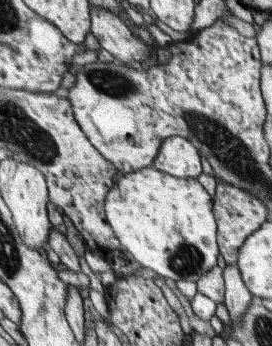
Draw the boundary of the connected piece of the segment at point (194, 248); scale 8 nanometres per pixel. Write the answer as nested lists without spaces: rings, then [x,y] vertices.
[[[147,166],[137,172],[120,174],[116,185],[105,201],[107,222],[113,226],[115,236],[127,248],[129,258],[137,260],[143,267],[171,280],[190,280],[198,283],[205,274],[219,264],[220,251],[218,220],[215,218],[214,197],[194,178],[173,176]]]

